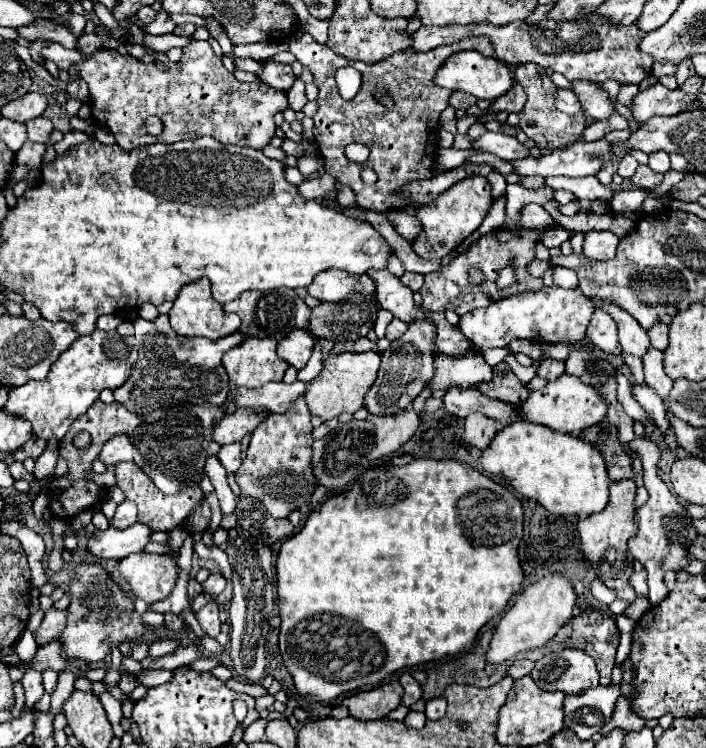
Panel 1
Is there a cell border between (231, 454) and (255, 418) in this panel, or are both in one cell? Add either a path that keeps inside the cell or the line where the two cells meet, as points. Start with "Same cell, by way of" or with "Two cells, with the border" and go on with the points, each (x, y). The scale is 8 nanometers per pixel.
Two cells, with the border (222, 445), (232, 444), (233, 442), (240, 442)

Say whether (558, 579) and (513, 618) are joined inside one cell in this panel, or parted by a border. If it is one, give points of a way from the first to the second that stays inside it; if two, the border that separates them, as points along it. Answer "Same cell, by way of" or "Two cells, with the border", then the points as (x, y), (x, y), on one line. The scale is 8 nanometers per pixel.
Same cell, by way of (540, 606)

